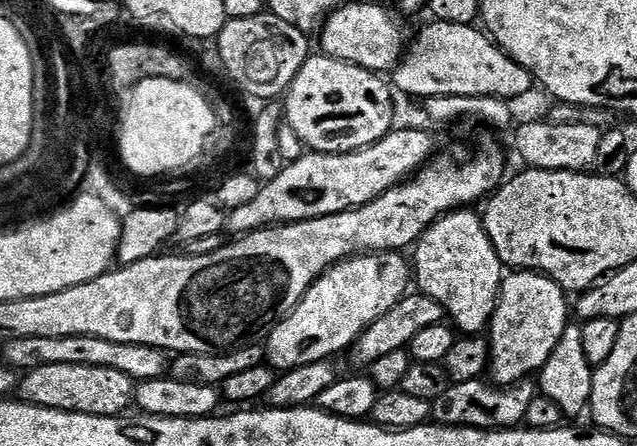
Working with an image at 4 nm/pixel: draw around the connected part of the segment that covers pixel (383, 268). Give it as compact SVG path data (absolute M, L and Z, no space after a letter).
M395 251L366 253L347 259L344 263L336 263L313 282L296 309L267 337L268 366L284 373L296 367L311 365L315 361L332 360L337 357L333 355L340 351L348 352L366 329L387 314L400 299L405 298L410 290L409 283L411 287L410 260Z

